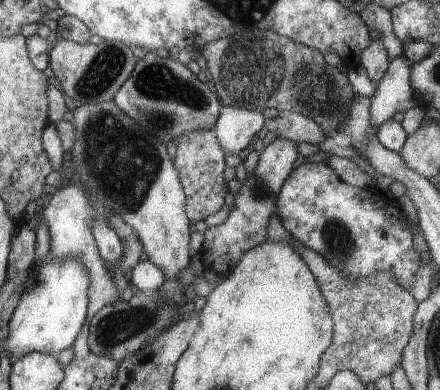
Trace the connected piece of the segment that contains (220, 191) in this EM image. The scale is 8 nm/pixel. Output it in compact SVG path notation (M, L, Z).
M214 129L192 132L183 135L178 140L174 165L184 188L186 213L191 221L203 220L221 208L227 194L228 188L223 178L225 153L217 140Z

